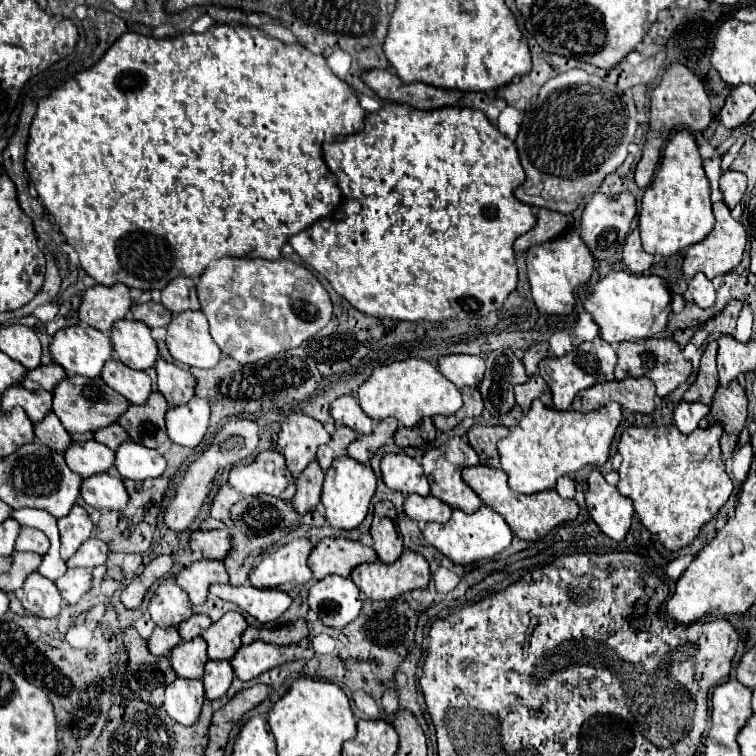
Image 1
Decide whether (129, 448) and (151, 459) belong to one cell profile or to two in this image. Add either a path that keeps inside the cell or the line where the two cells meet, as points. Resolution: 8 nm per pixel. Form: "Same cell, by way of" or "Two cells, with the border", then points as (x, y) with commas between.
Same cell, by way of (140, 456)

